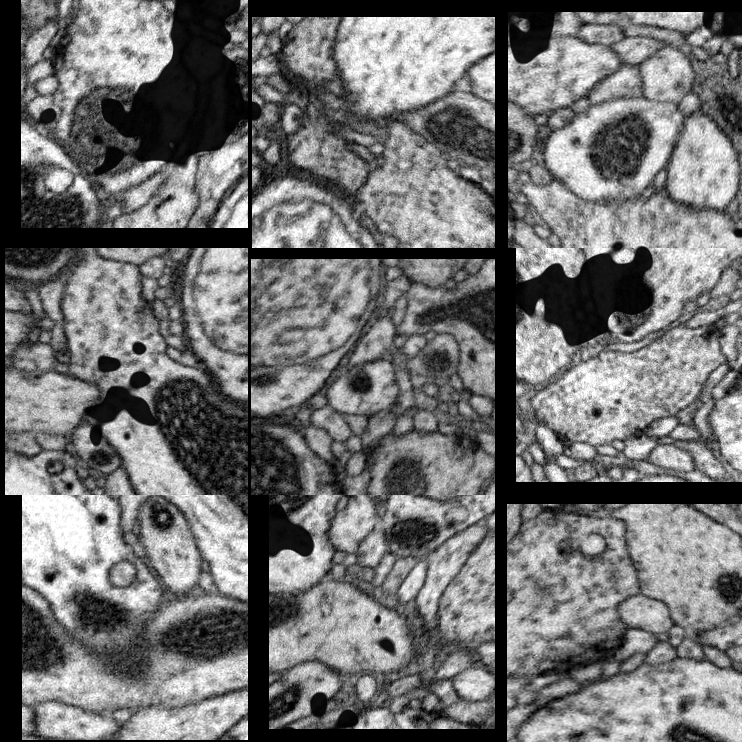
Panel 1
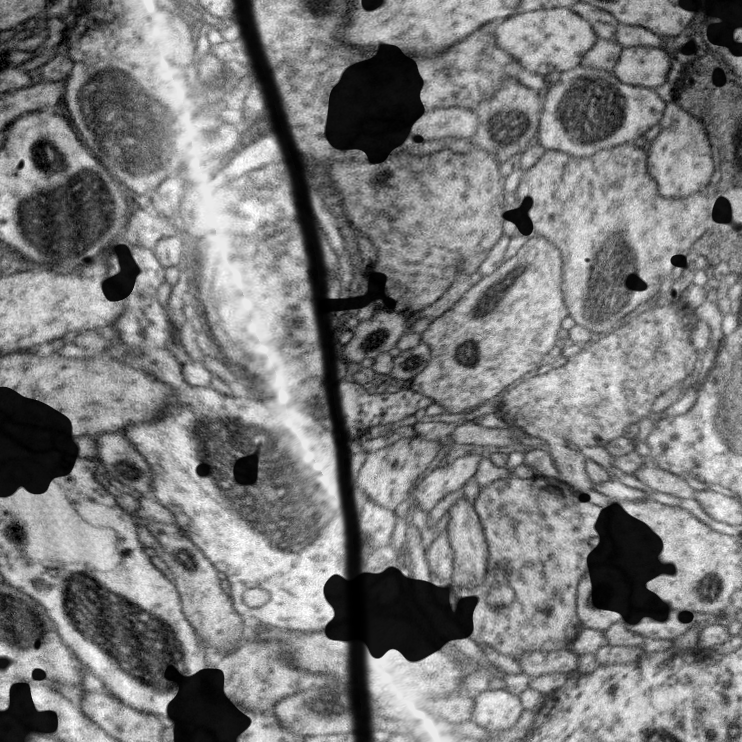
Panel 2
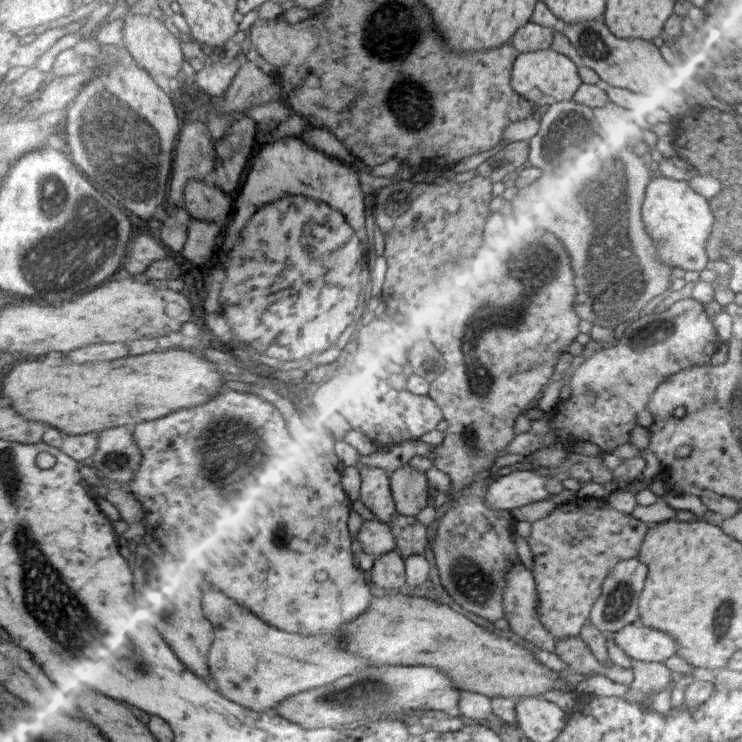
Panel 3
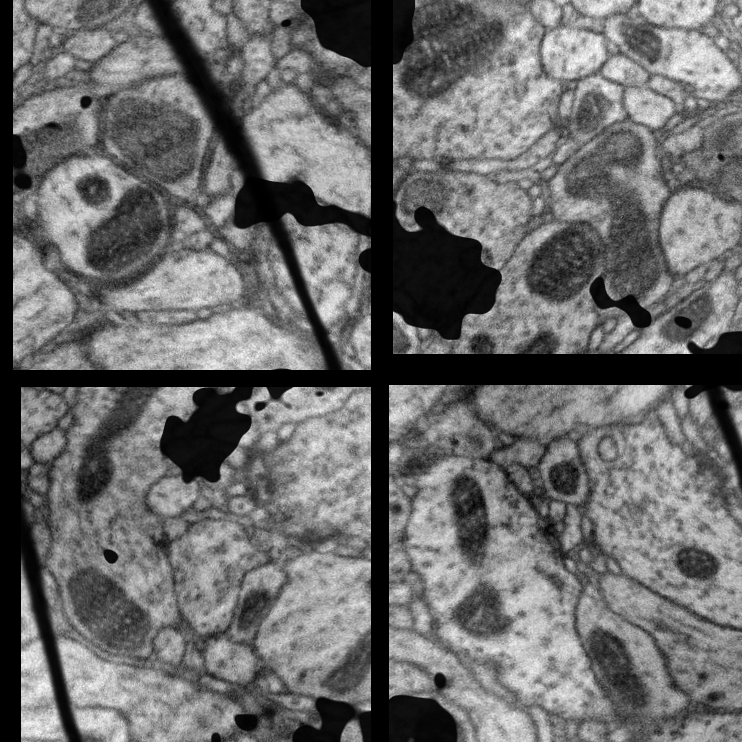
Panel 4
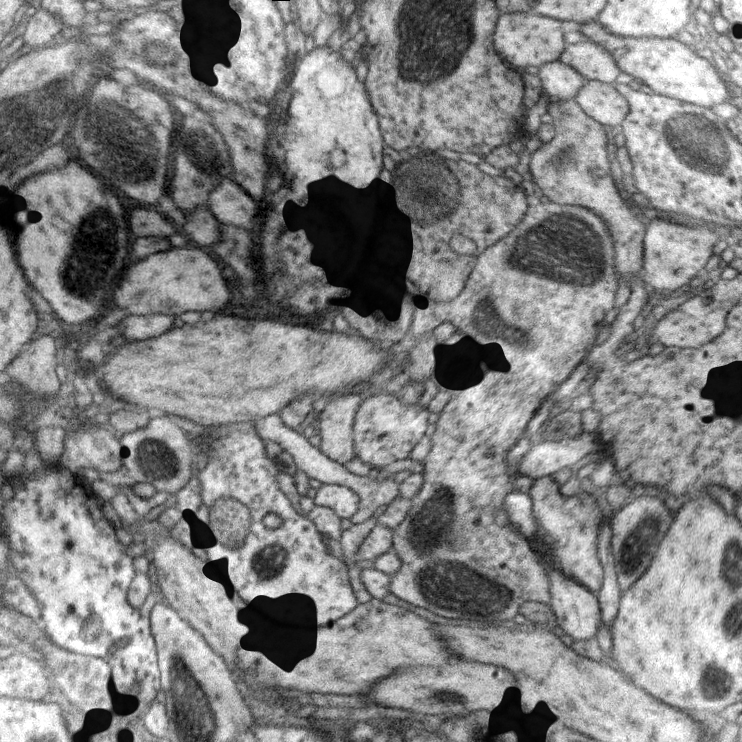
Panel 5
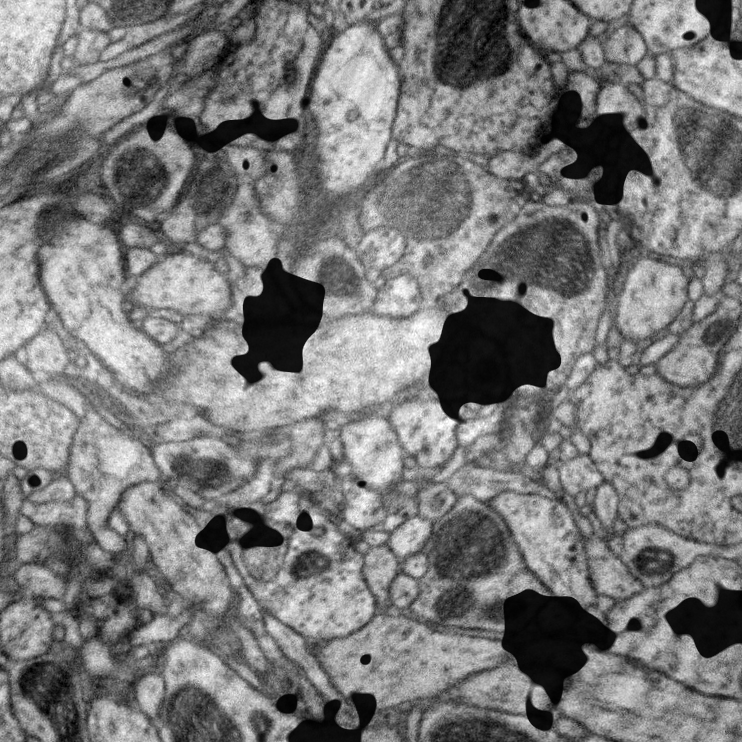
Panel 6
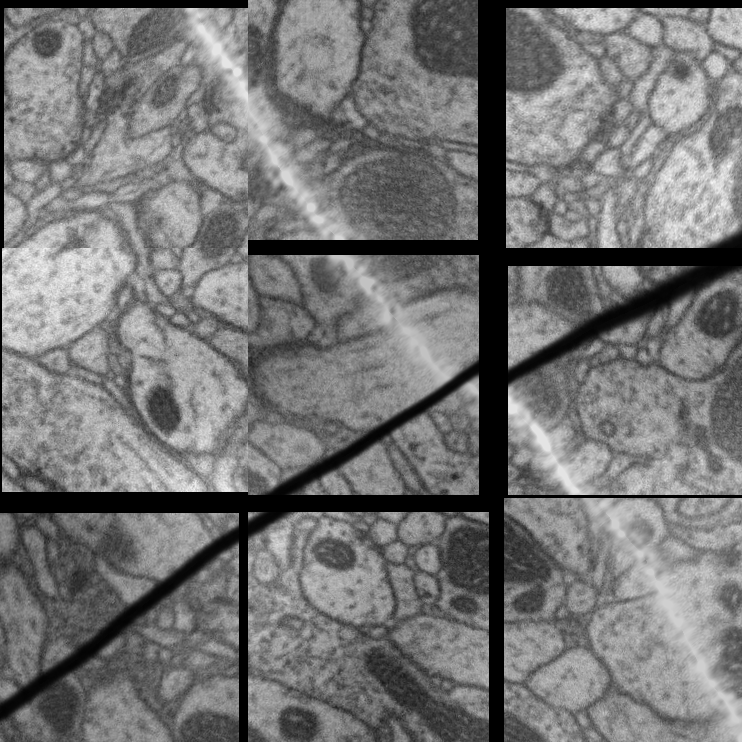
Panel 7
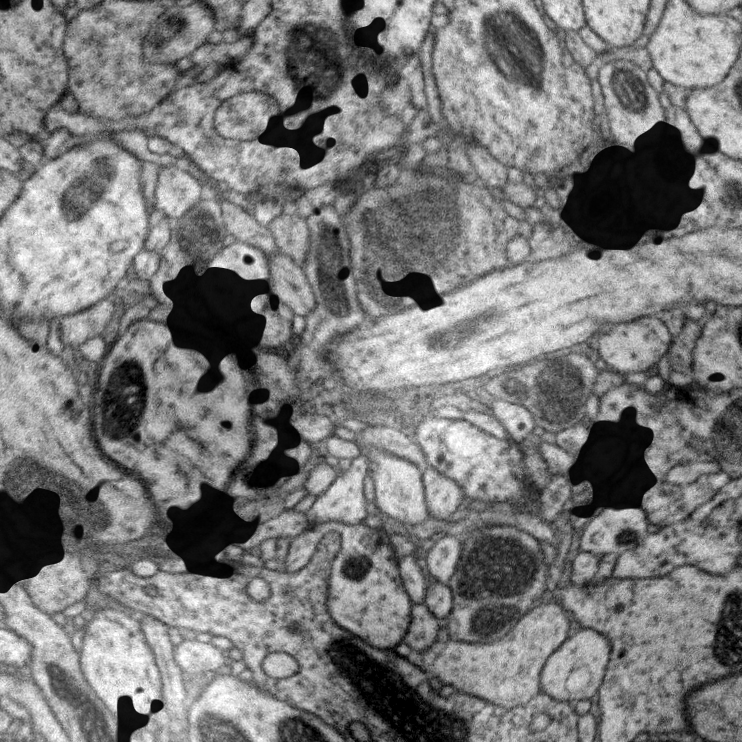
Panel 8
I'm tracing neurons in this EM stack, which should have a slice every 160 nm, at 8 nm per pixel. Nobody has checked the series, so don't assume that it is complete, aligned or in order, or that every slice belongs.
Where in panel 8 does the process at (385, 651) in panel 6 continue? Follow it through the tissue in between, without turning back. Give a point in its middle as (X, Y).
(512, 671)

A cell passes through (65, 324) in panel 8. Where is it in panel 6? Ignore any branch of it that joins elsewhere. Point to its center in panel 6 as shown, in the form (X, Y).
(46, 354)

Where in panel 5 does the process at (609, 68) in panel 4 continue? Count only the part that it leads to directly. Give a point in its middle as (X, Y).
(594, 64)

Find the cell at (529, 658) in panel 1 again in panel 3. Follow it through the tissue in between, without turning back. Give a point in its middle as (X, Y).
(572, 550)

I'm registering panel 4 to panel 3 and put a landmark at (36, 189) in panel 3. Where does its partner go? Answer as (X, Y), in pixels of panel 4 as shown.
(60, 169)

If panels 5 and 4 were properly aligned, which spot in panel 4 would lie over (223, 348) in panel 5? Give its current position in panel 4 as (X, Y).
(263, 341)

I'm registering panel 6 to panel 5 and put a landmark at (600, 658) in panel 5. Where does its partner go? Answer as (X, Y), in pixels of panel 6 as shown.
(619, 658)

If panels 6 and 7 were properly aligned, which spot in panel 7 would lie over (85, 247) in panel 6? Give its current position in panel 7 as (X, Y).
(120, 273)

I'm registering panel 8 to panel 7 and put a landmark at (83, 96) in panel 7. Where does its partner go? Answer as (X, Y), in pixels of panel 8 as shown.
(50, 50)

